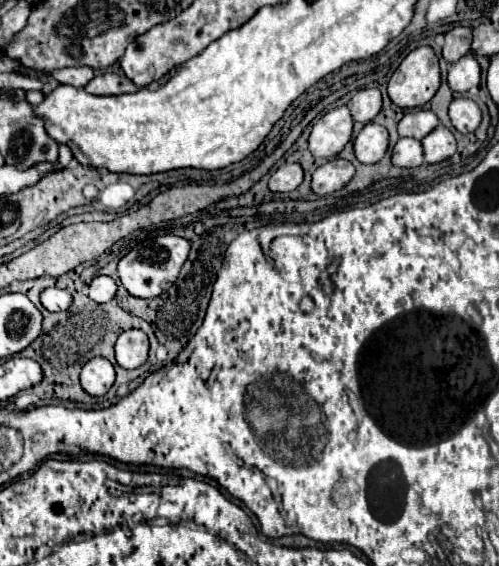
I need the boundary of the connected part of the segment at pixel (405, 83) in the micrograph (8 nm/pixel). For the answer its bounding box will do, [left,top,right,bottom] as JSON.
[389,47,441,109]

